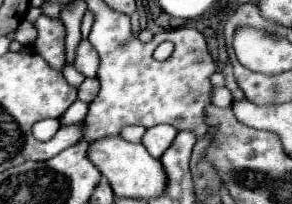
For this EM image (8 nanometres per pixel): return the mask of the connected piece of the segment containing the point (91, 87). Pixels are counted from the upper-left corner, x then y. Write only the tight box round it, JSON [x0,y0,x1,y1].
[77,77,99,103]

